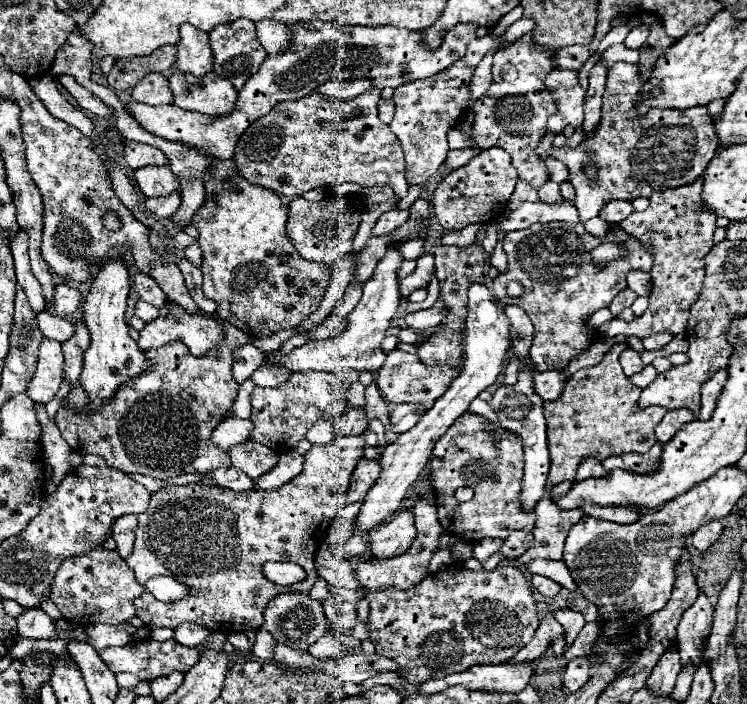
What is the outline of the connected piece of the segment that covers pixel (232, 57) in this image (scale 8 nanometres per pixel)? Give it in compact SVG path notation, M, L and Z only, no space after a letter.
M238 18L232 24L222 24L210 32L210 46L214 52L214 72L234 84L236 90L240 90L246 80L256 74L266 60L266 52L262 44L258 44L256 32L254 32L254 22L246 18Z

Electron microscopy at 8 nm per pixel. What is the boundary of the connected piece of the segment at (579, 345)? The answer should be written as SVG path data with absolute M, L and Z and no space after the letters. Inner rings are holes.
M568 222L532 224L526 230L508 232L506 238L504 238L504 252L508 254L508 270L498 274L498 278L494 280L492 292L494 292L494 296L500 304L504 304L504 306L516 304L530 316L530 320L534 324L534 344L532 344L532 354L530 356L532 356L532 360L534 360L534 364L538 366L540 372L544 372L544 370L564 370L572 358L586 352L598 340L598 330L590 328L588 318L596 310L606 308L612 302L612 296L616 296L622 288L626 288L626 272L628 270L650 270L652 268L650 252L646 252L642 248L642 244L632 234L622 230L620 224L608 224L606 240L600 240L600 238L592 236L590 232L586 232L582 222L576 222L576 224L568 224ZM602 242L620 244L620 246L624 246L626 254L620 256L618 260L612 260L612 262L604 264L604 268L602 268L600 264L596 264L592 260L592 250ZM508 280L520 280L522 282L522 286L524 286L522 296L518 296L518 298L506 296L506 286L504 284Z

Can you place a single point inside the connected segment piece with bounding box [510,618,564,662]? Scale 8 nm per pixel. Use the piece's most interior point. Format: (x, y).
(549, 629)

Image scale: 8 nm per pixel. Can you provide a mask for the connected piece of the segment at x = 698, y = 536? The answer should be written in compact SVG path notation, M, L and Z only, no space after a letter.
M710 520L708 524L700 526L700 528L694 532L694 540L692 540L694 548L700 550L700 552L704 552L710 544L714 544L714 542L718 540L720 532L722 532L722 524L720 524L720 520Z

